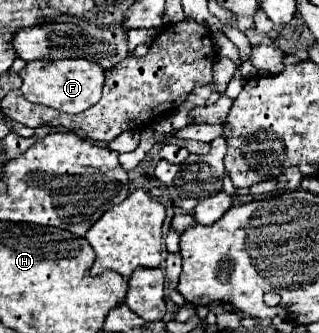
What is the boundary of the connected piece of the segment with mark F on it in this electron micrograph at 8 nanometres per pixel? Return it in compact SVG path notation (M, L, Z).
M61 59L61 61L31 61L19 73L23 79L21 91L27 101L53 107L63 113L81 113L95 105L103 89L103 67L87 59Z

